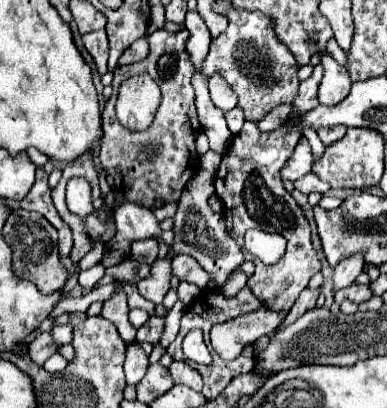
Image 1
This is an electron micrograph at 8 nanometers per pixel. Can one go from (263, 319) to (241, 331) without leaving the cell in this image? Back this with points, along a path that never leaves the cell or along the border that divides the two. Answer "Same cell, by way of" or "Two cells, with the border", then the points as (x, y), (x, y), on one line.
Same cell, by way of (252, 331)

